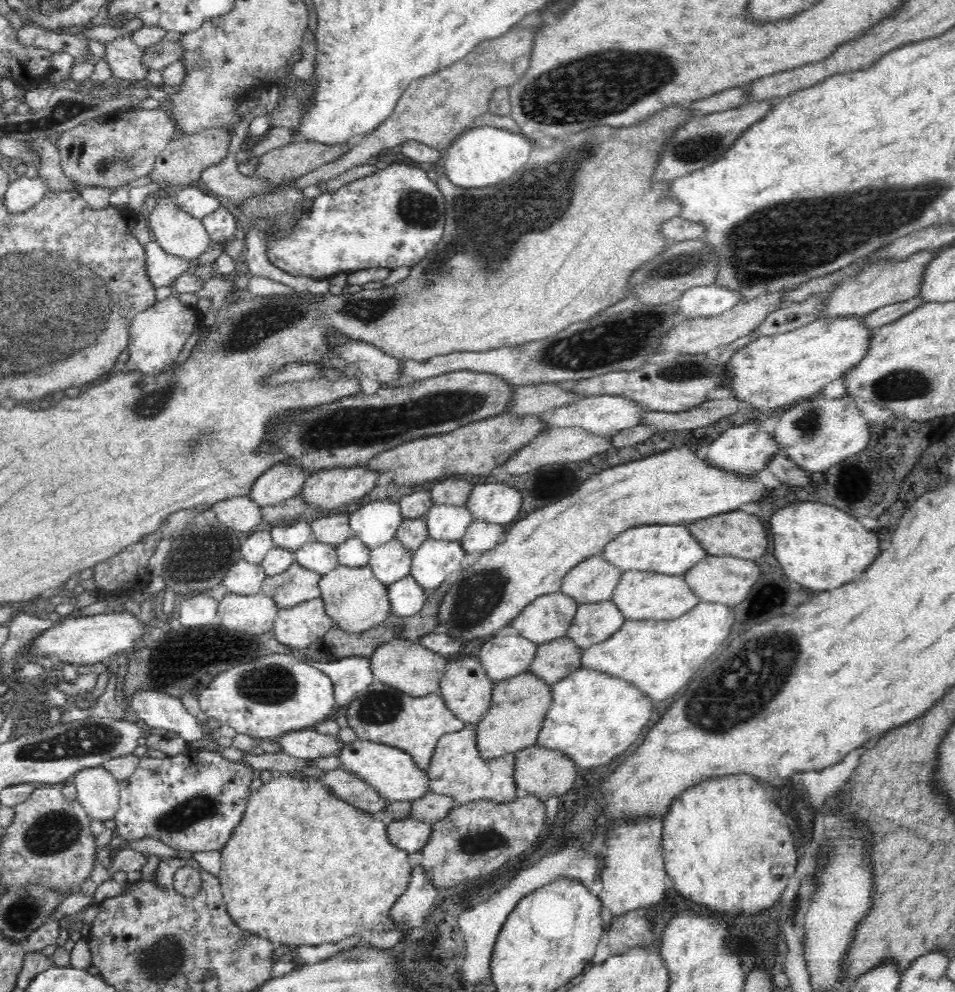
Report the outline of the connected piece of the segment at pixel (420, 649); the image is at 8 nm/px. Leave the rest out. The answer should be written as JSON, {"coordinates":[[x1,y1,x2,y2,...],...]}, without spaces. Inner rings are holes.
{"coordinates":[[392,639,379,646,369,657,373,678,388,686,400,689,412,696,424,696,437,692,439,680,447,669,447,657,430,650,422,643,404,639]]}

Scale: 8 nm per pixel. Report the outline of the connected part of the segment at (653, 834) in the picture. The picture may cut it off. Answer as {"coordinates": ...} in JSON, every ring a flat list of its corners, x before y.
{"coordinates":[[648,818,648,822,620,822,604,840,606,856,600,879,601,887,597,891,604,910,609,910,613,920,624,914,636,913,636,908,650,908,652,904,664,898,669,888,664,870,662,852,662,818]]}

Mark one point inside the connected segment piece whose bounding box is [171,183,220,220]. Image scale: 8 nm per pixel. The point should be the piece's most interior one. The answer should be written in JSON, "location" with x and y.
{"location":[198,203]}

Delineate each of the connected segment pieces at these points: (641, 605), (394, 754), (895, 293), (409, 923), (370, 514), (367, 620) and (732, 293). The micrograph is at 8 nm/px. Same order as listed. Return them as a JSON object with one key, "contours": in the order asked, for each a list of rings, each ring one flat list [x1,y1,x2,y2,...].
{"contours":[[[624,571,611,601,628,620,669,621,680,618,701,600,694,594,682,575,666,575,651,571]],[[358,739,347,744,337,754,339,766,363,778,374,790,389,801,416,800,430,791,426,769,415,765,411,754,394,746]],[[938,249,922,250,906,259,898,260,898,262,880,258,878,262,866,265,864,270,860,270,860,274,856,274,856,278,842,282,830,292,830,296,823,302,817,318,853,315,862,317,881,306,904,302,918,296,922,292,923,274,926,273,927,266,931,264,932,259,938,256,939,252]],[[421,865,414,866,408,888,392,906,392,914,389,914,388,918,395,921,398,930,422,926,435,904,438,892,430,877,425,875]],[[376,500,352,513,349,525,353,536,371,549,394,539,403,520,399,503]],[[340,564,336,567,322,575,319,582,321,599,335,626,348,632,360,633,380,623,384,624,391,615,391,603,387,593,388,584,377,580,368,565,351,567]],[[712,284,688,289,673,304,679,307,680,314,693,319,716,316,730,310,739,300,738,290,728,290,726,286]]]}

